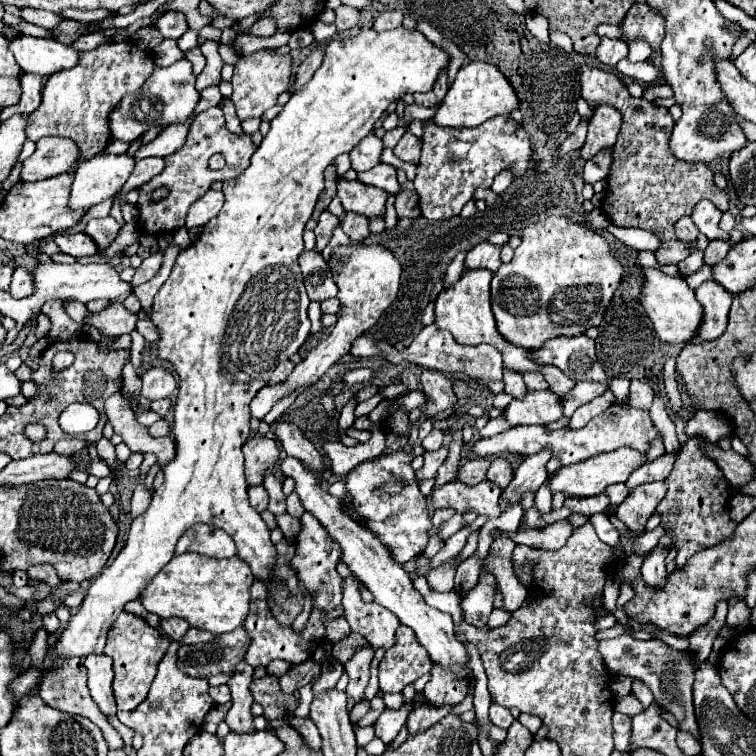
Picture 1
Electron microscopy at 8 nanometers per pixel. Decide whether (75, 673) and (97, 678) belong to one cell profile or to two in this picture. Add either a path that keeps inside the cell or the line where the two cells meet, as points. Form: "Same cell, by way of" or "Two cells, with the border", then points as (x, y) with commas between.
Two cells, with the border (82, 659), (84, 667), (87, 669), (90, 695), (98, 704), (100, 711), (106, 716), (108, 723), (120, 733), (126, 749)

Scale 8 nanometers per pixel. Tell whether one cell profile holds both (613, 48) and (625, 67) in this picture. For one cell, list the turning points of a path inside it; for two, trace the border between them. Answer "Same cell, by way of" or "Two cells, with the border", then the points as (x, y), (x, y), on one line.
Two cells, with the border (615, 67), (622, 59), (625, 59), (627, 57)

